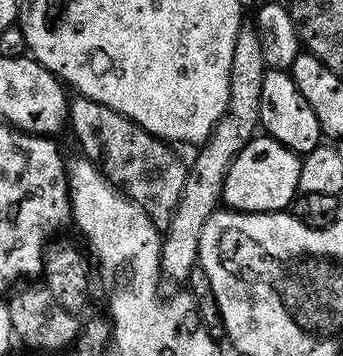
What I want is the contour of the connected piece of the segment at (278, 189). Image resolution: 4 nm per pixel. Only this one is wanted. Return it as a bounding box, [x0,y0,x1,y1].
[221,136,303,213]

